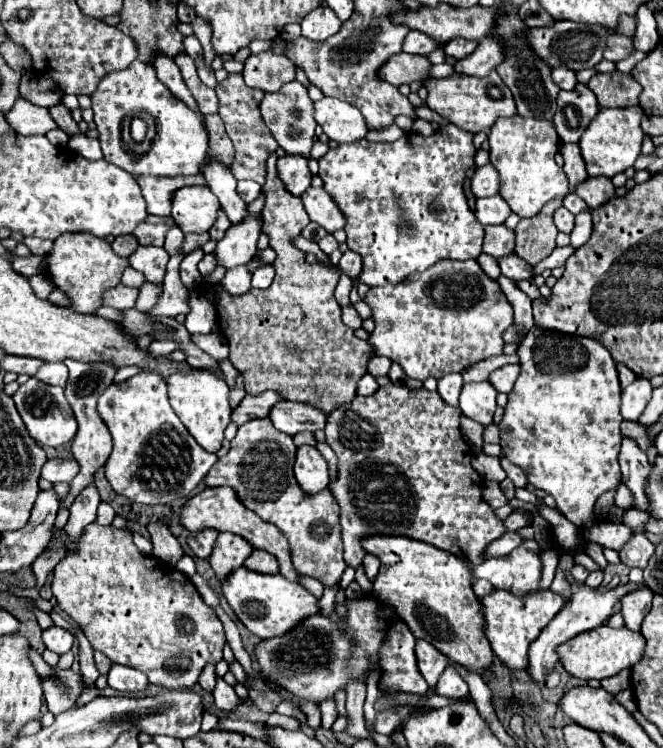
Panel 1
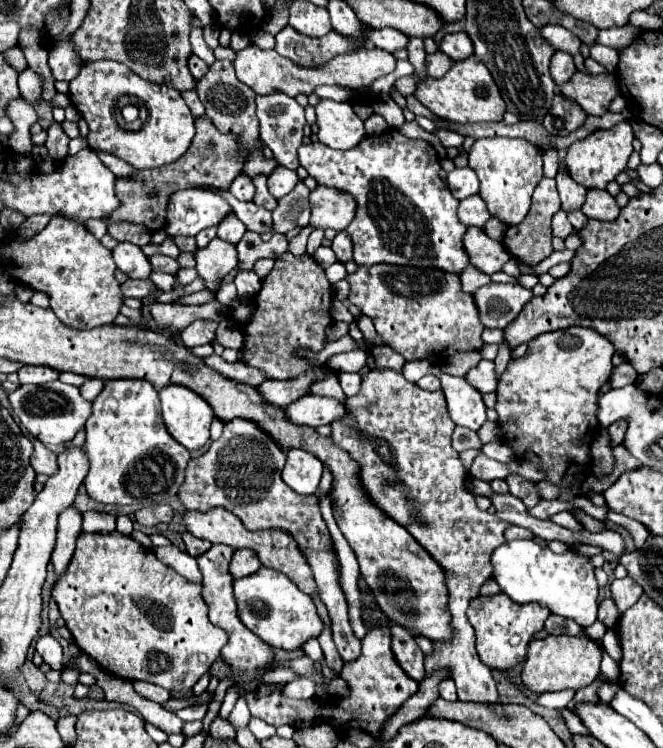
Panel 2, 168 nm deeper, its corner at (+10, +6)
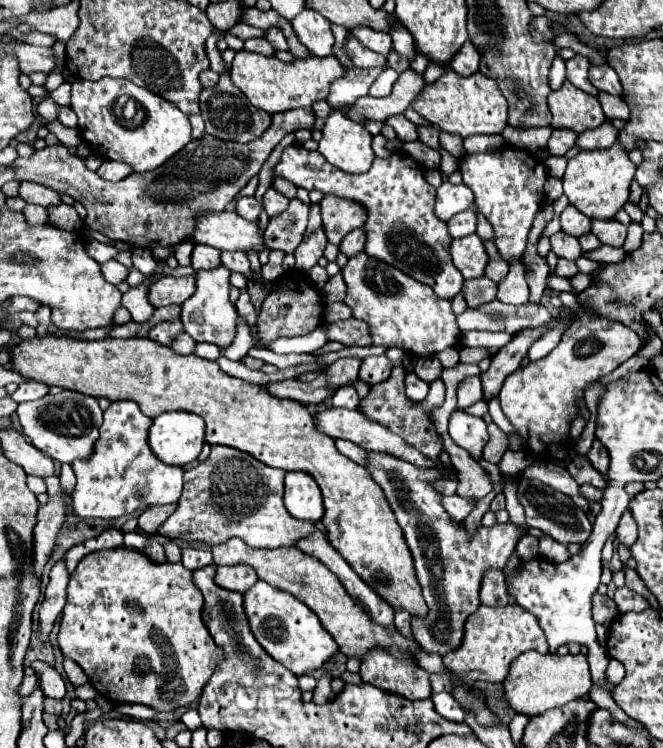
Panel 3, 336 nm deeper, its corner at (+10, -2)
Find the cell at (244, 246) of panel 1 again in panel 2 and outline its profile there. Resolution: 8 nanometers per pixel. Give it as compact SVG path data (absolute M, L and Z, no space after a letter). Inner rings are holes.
M218 237L212 239L208 247L196 251L194 257L198 277L204 281L204 289L208 289L210 293L216 293L220 289L222 279L238 265L236 247Z

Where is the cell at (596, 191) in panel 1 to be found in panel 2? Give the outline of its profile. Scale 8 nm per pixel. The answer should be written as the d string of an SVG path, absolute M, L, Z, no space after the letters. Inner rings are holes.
M590 189L586 195L586 203L582 207L582 213L588 219L598 219L598 221L614 221L616 215L620 215L620 207L616 199L608 191L600 189Z

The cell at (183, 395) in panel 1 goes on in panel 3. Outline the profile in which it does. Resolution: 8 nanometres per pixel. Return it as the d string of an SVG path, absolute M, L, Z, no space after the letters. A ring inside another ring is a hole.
M168 411L154 419L150 427L150 443L156 457L168 465L184 467L198 459L204 439L204 419L188 411Z

